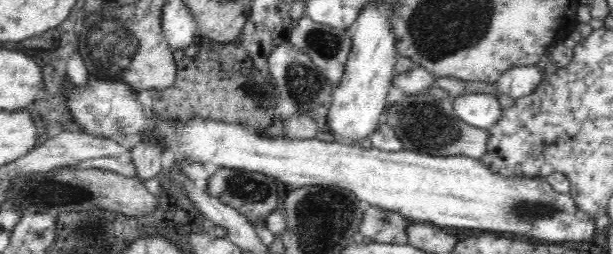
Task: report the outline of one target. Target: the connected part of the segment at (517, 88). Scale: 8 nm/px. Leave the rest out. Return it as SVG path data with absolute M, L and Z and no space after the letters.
M516 66L506 70L498 78L497 89L514 99L532 94L544 78L544 68L532 66Z

